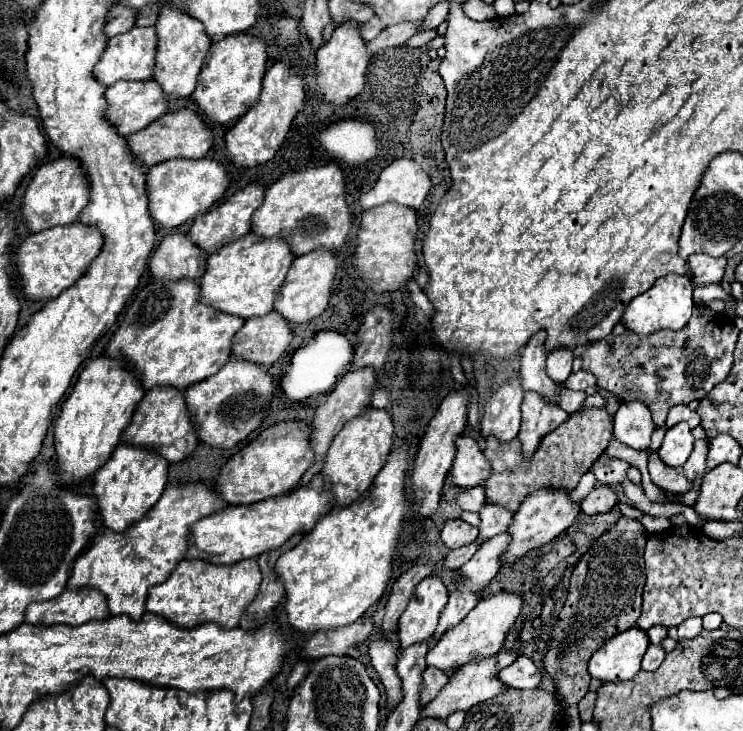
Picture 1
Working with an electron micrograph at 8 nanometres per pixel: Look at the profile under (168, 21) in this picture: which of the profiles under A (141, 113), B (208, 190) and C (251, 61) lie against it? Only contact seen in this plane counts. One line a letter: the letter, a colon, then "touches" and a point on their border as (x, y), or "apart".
A: touches (161, 87)
B: apart
C: touches (201, 68)

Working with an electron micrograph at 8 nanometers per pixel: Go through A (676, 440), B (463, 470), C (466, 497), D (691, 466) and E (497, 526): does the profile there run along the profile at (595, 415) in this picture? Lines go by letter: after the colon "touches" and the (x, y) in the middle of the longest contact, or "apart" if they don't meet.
A: apart
B: touches (489, 463)
C: touches (485, 493)
D: apart
E: touches (502, 505)

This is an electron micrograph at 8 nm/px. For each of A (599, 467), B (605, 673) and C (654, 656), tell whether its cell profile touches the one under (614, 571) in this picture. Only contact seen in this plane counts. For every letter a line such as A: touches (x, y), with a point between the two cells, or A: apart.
A: apart
B: touches (603, 645)
C: apart

